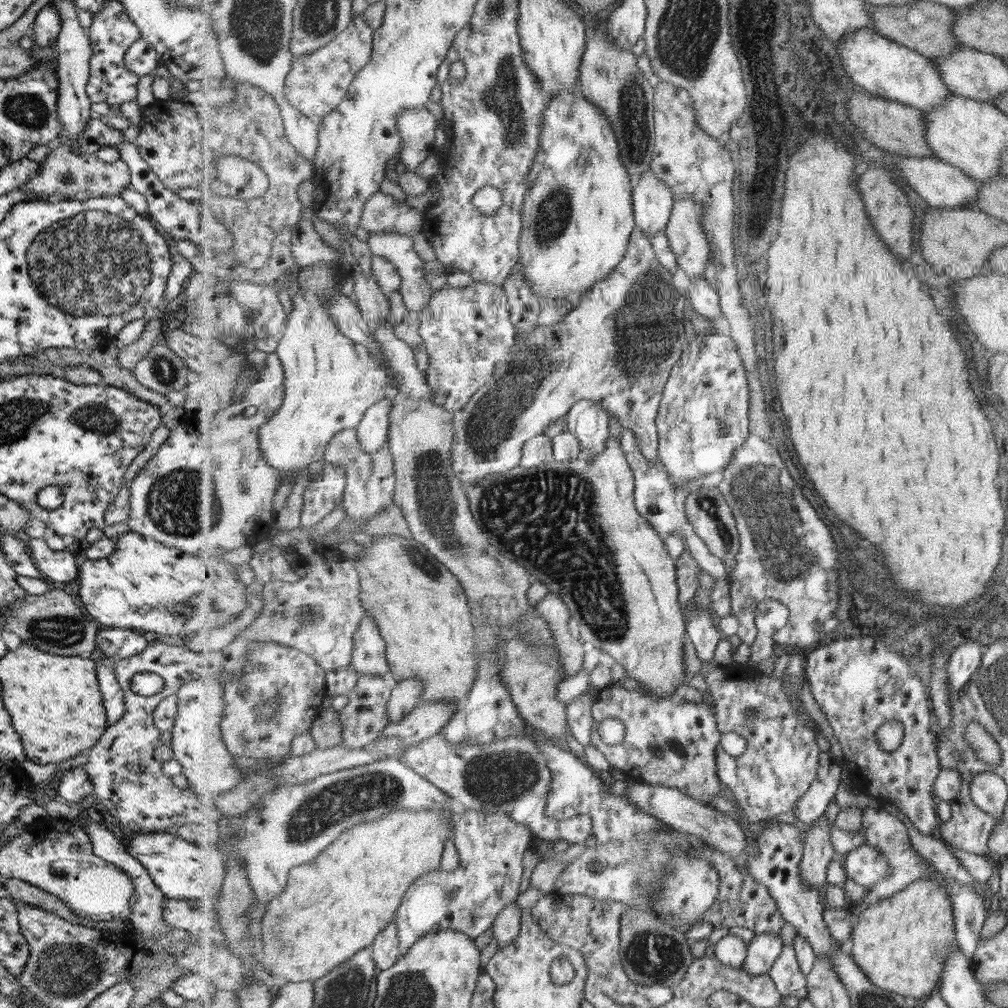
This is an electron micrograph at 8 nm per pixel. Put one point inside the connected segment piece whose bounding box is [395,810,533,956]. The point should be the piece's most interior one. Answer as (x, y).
(490, 845)

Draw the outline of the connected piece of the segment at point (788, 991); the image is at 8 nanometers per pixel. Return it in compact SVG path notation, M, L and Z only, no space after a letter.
M793 944L786 945L784 951L773 964L769 975L776 982L782 996L807 998L809 994L808 980L801 972L796 948Z

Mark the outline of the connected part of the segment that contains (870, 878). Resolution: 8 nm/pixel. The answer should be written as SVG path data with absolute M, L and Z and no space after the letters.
M863 845L846 855L844 867L848 877L866 888L875 886L892 873L887 855L876 846Z

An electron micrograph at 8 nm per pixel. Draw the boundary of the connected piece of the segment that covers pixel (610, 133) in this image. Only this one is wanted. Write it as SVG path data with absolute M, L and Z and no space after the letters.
M575 89L574 91L561 91L560 93L557 93L556 95L552 96L552 99L548 101L547 108L544 110L543 115L543 124L542 124L542 131L540 134L540 147L538 150L538 155L536 158L536 162L533 165L532 168L532 174L529 177L531 188L528 190L528 194L525 196L525 202L524 202L524 209L523 209L523 222L524 222L524 228L523 232L521 232L521 241L520 241L520 251L521 251L521 260L520 260L520 267L523 272L525 272L525 278L527 278L527 282L534 288L534 291L536 292L536 295L541 298L542 303L544 303L545 299L551 299L552 301L562 301L565 299L567 302L571 302L576 304L577 300L581 296L583 296L592 286L595 286L597 282L601 282L601 280L607 280L607 276L611 276L611 272L621 264L621 260L624 260L625 253L628 251L629 244L632 240L633 236L633 230L635 230L635 220L633 218L636 218L635 212L634 212L634 206L633 206L633 186L631 186L631 178L629 178L629 171L626 167L626 164L622 160L621 156L621 149L620 149L620 142L618 141L618 136L616 135L616 130L613 128L613 123L609 120L609 117L604 113L604 110L598 105L595 104L591 99L588 99L583 93L579 90Z

